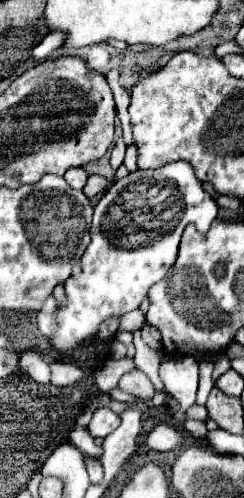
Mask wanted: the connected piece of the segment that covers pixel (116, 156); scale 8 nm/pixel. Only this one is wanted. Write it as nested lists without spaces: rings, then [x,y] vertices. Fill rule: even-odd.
[[[117,140],[117,144],[111,150],[111,168],[117,170],[121,166],[123,158],[125,158],[125,142],[123,140]]]

